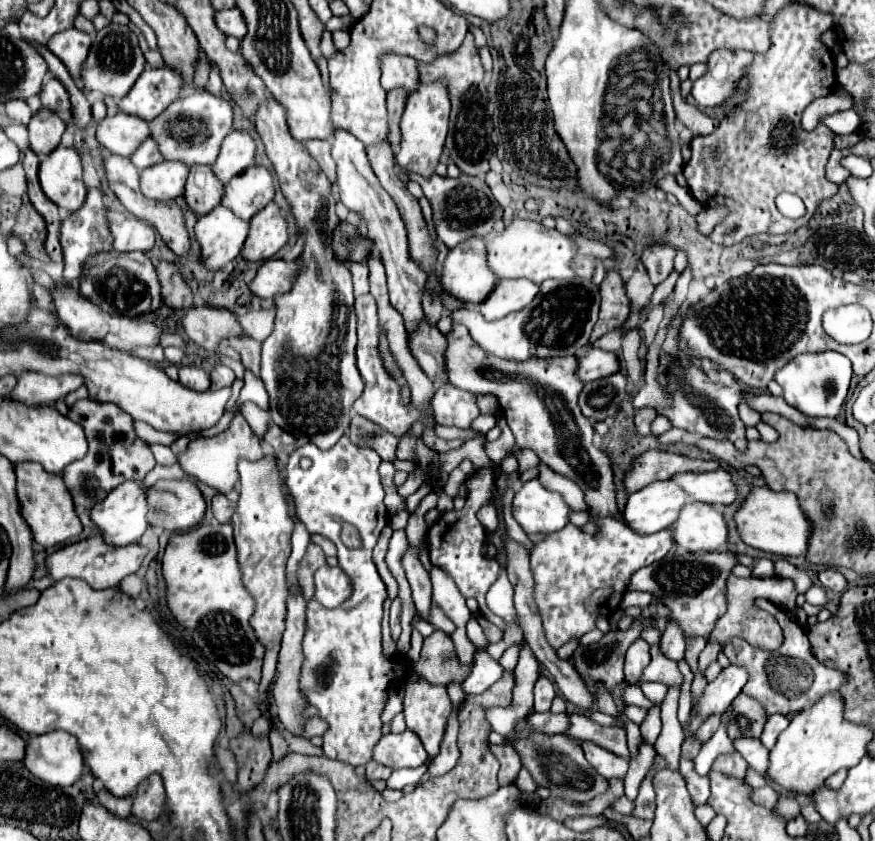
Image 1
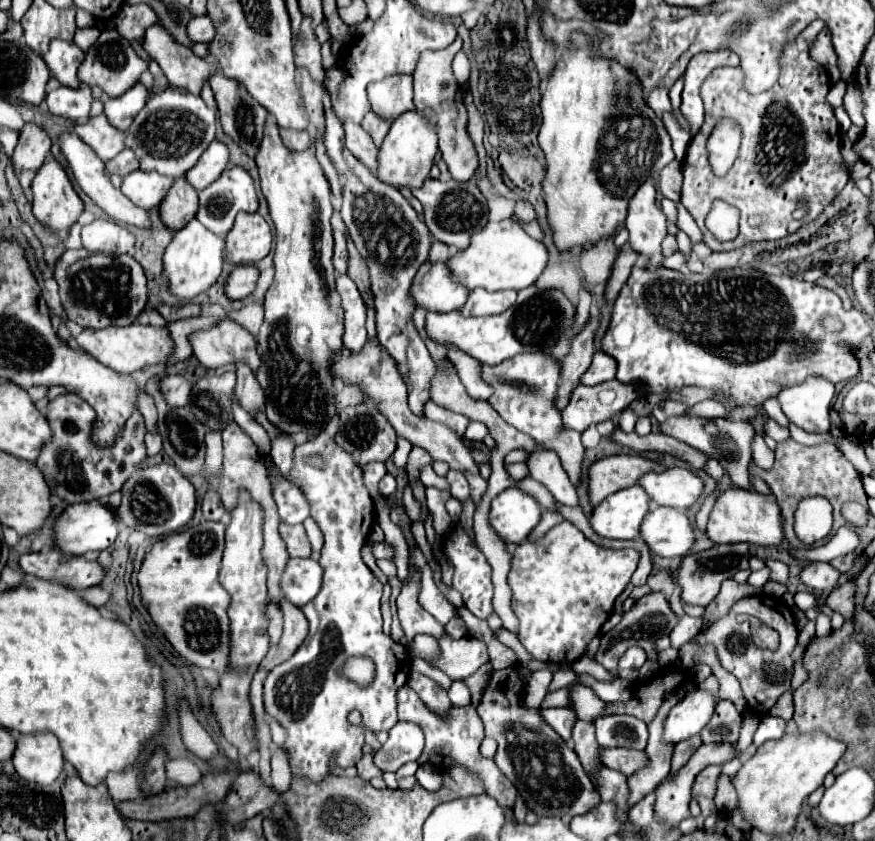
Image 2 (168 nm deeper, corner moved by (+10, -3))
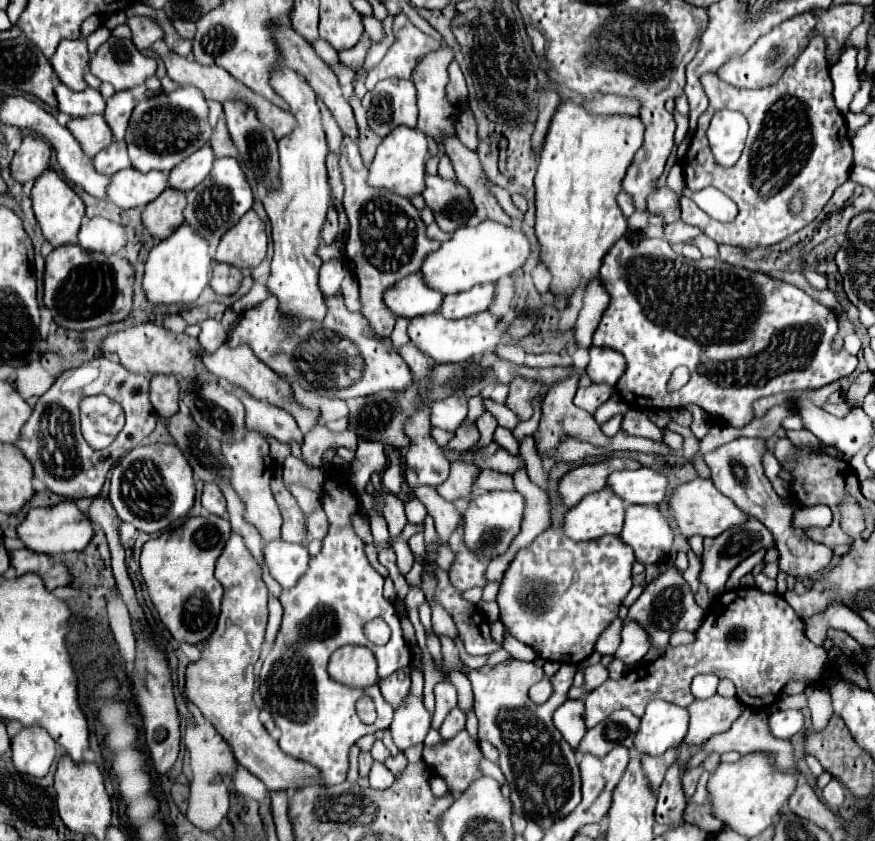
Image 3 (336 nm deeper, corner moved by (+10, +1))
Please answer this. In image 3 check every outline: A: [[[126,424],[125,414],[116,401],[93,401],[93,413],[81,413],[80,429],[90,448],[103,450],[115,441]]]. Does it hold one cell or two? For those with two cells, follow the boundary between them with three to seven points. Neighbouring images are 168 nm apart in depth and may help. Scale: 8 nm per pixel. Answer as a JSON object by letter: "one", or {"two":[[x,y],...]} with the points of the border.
{"A":"one"}

